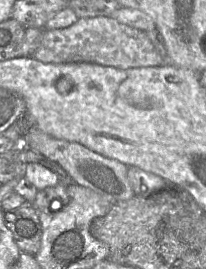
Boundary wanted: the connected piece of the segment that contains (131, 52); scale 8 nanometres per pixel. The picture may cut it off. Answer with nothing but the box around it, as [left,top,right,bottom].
[31,16,167,69]

